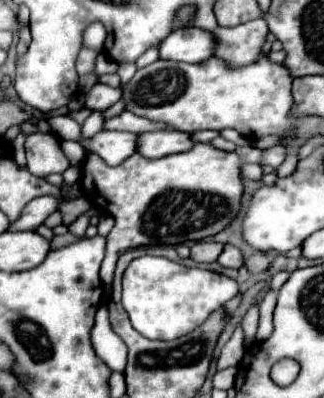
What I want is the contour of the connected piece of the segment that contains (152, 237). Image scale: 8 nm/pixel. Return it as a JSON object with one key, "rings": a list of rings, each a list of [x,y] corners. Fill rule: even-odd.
{"rings":[[[195,144],[189,152],[171,154],[159,160],[143,160],[143,156],[133,154],[123,164],[111,168],[97,154],[87,154],[81,186],[99,210],[115,218],[101,264],[101,280],[103,284],[111,284],[117,258],[129,248],[197,242],[227,228],[241,208],[241,158],[235,152],[223,152],[211,144]],[[147,208],[149,216],[145,222],[143,214]]]}

